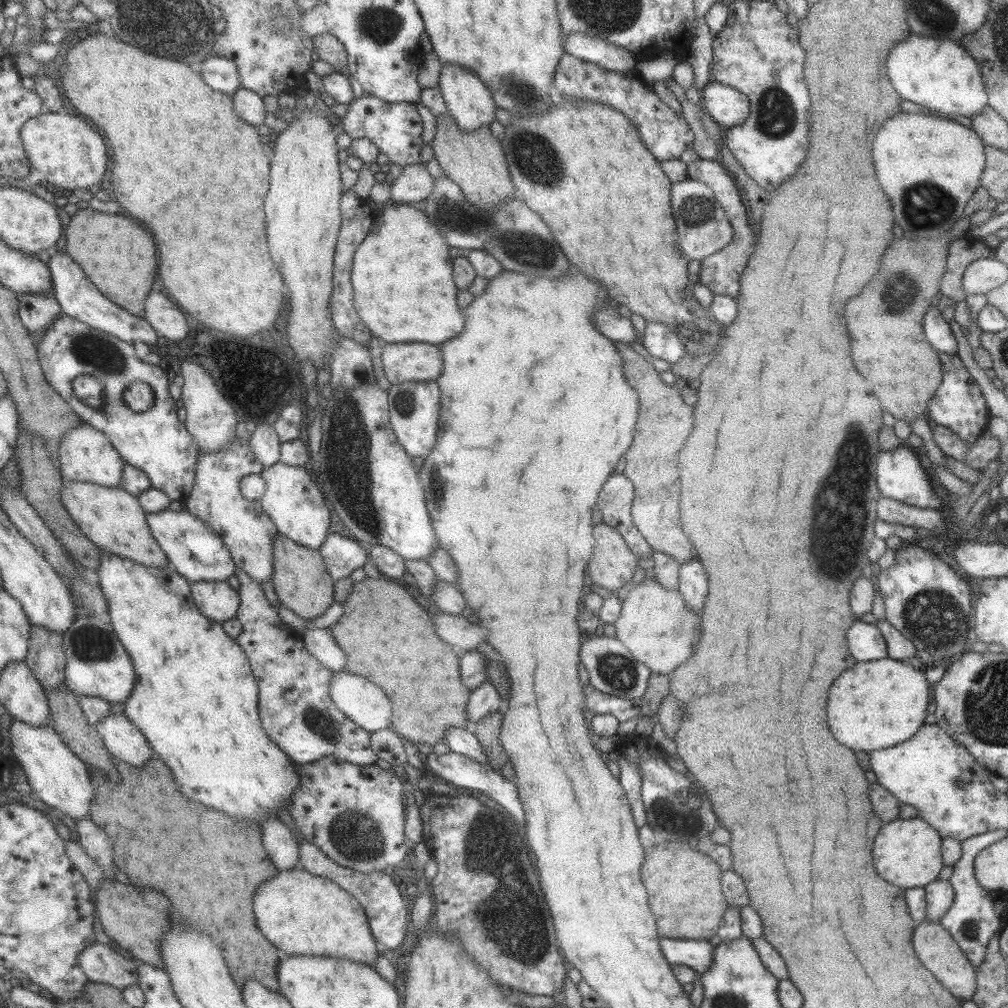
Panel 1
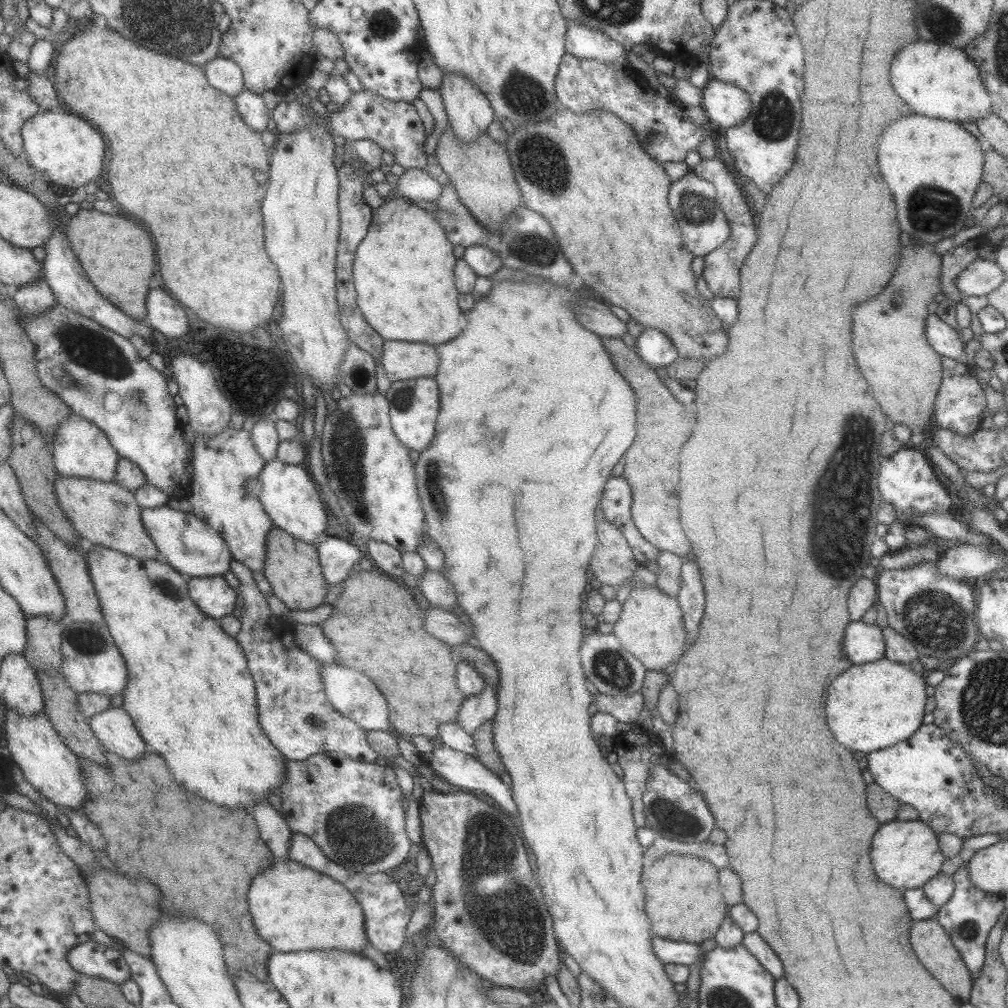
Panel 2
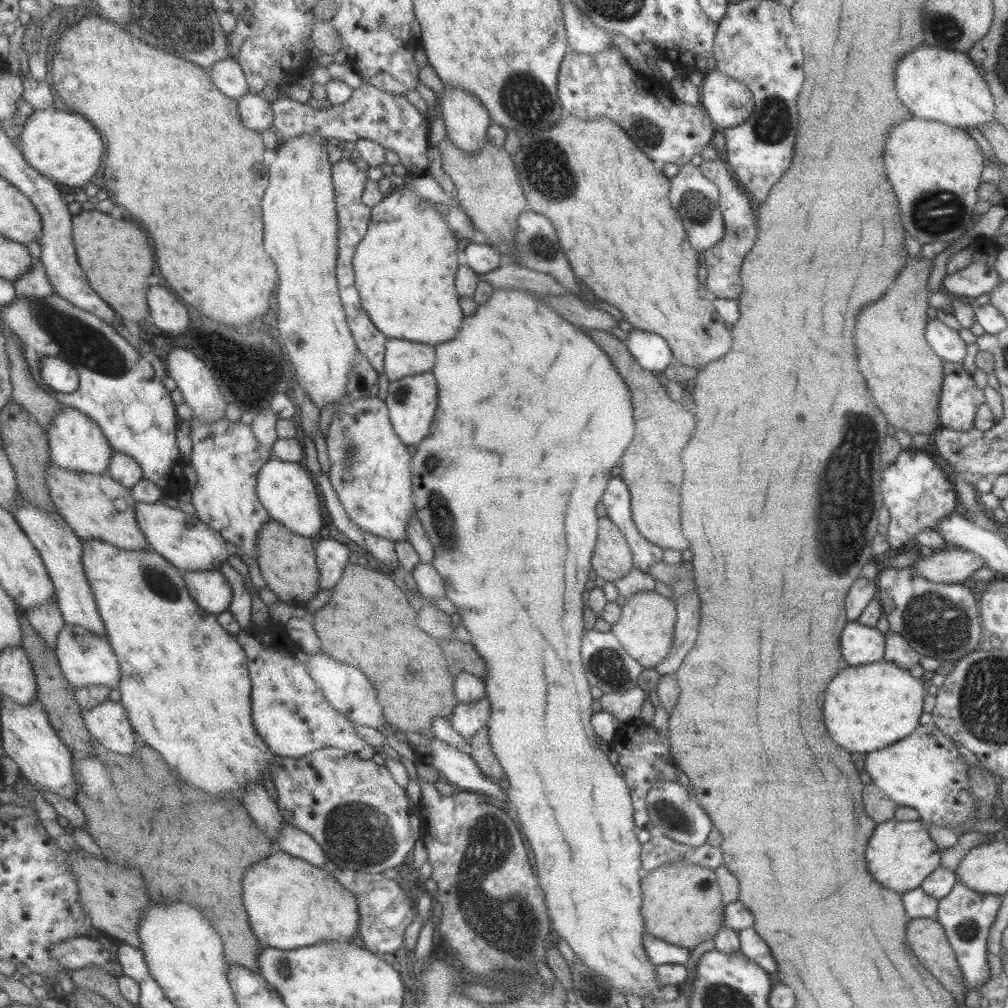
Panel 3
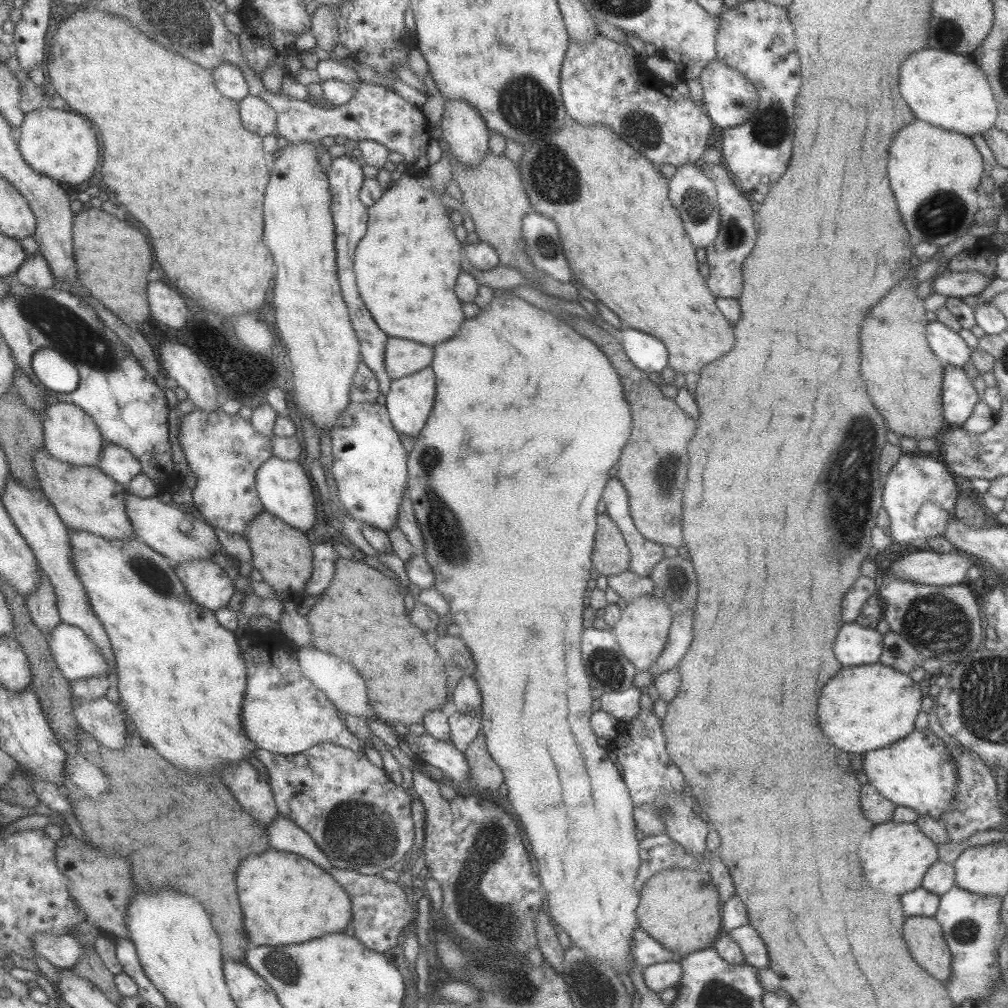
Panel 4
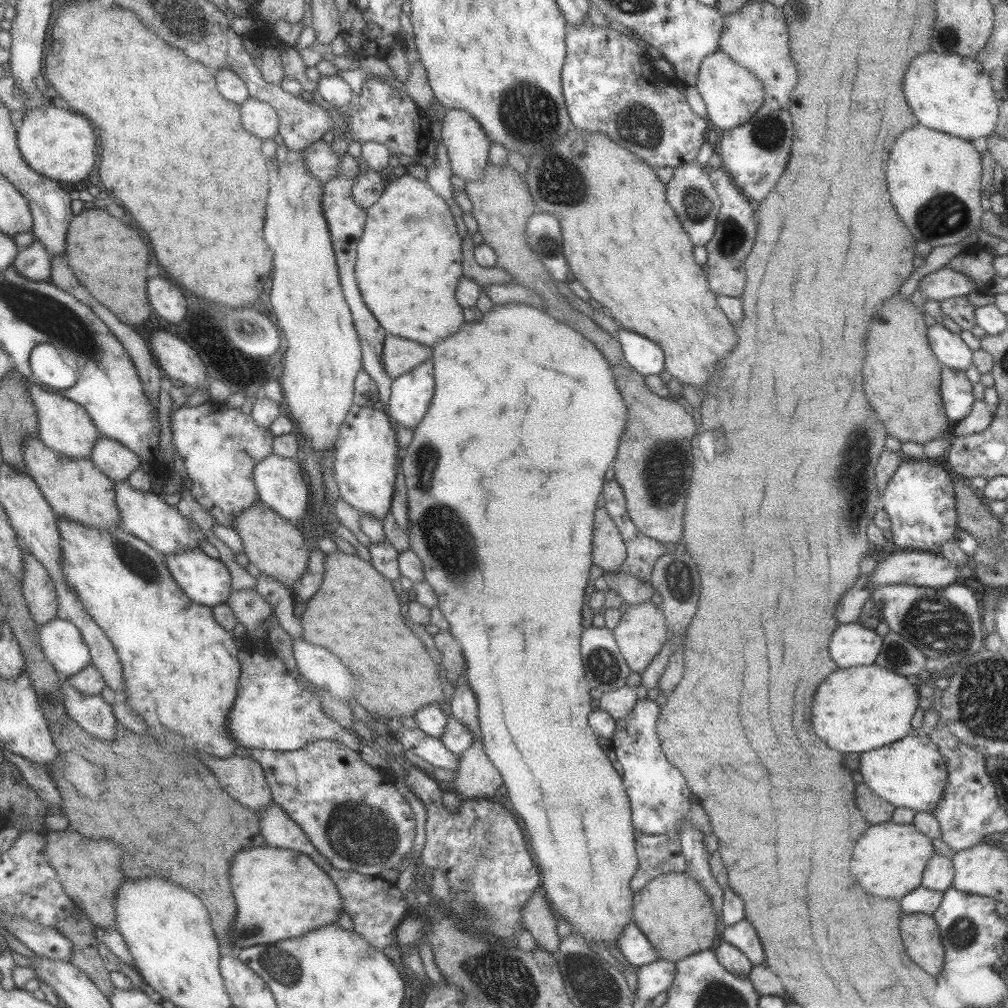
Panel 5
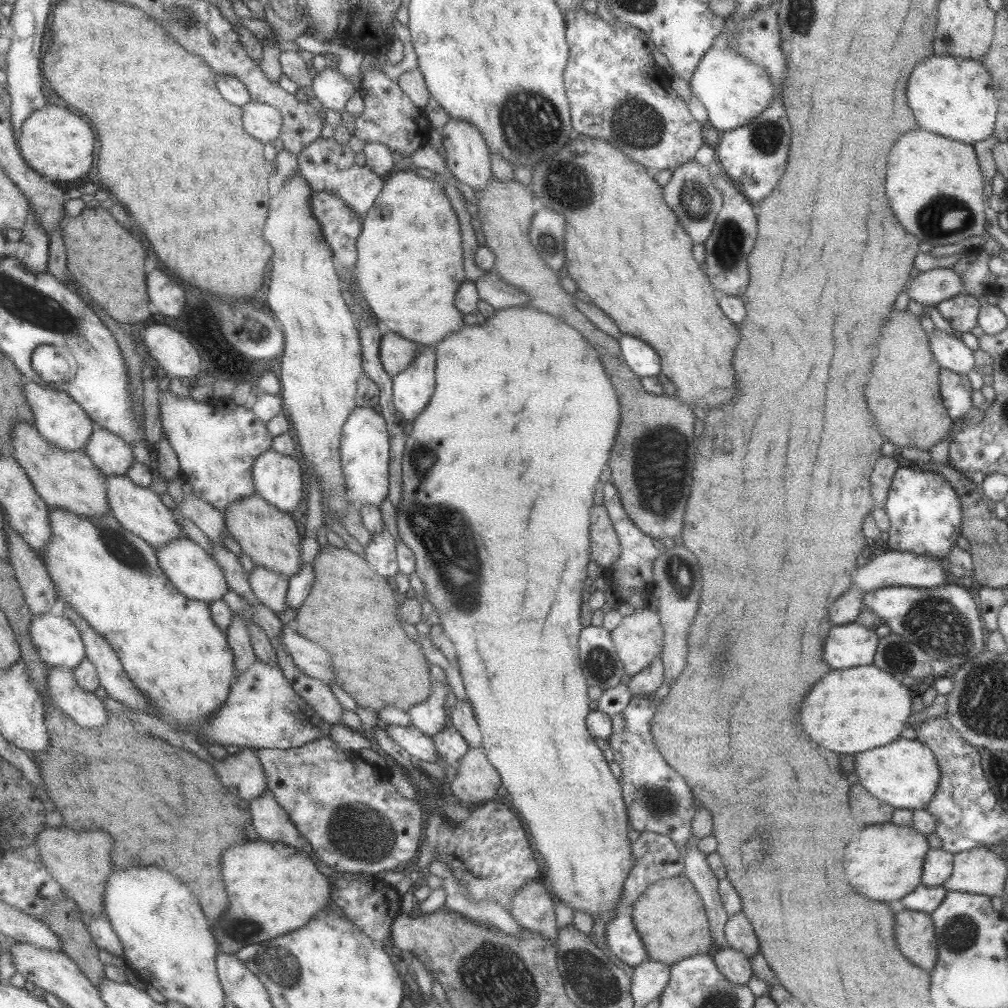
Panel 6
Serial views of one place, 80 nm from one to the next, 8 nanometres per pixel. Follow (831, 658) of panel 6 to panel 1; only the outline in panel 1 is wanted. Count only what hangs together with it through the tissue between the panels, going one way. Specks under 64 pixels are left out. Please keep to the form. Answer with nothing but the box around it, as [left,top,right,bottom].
[847,622,887,662]

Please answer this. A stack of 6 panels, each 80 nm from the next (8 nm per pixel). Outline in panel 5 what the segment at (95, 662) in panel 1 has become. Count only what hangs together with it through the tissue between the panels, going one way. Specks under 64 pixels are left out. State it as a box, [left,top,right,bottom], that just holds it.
[38,616,90,677]

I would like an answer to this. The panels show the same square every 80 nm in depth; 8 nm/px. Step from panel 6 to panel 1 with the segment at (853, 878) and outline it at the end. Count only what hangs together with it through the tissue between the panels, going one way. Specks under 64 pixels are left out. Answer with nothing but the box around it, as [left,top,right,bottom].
[873,817,944,888]

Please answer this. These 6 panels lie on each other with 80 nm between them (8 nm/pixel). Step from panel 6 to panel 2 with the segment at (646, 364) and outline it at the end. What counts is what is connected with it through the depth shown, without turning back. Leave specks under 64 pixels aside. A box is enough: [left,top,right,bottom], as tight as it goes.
[634,328,679,370]

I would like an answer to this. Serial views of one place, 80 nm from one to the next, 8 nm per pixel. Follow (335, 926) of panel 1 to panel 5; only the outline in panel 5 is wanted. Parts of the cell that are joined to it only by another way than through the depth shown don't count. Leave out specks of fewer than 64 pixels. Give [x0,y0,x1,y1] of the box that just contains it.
[228,845,342,946]

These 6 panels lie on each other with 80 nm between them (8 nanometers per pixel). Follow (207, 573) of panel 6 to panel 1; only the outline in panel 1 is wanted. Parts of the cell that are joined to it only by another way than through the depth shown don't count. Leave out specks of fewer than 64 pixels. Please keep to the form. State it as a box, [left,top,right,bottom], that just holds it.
[190,581,239,622]

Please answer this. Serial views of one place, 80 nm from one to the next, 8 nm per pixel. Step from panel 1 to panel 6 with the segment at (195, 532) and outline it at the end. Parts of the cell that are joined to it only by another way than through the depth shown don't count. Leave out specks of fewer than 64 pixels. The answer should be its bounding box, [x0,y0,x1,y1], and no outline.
[106,475,183,548]

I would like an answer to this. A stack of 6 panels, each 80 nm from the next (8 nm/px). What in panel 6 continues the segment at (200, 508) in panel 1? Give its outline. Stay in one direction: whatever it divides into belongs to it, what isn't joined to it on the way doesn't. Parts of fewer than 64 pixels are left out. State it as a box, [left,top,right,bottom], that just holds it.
[158,391,273,514]

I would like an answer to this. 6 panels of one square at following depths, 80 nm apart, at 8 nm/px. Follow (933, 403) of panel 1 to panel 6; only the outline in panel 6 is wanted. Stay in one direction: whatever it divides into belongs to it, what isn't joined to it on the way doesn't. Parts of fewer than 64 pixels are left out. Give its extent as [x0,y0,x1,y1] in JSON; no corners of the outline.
[939,369,972,420]

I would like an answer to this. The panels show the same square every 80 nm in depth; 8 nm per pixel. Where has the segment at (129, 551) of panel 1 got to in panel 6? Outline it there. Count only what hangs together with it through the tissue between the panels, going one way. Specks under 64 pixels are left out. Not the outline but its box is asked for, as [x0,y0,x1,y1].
[12,421,110,518]

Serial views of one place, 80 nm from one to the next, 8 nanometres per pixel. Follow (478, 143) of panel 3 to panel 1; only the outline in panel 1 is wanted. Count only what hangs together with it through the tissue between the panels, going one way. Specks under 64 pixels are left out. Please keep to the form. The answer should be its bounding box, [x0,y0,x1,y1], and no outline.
[438,64,495,134]

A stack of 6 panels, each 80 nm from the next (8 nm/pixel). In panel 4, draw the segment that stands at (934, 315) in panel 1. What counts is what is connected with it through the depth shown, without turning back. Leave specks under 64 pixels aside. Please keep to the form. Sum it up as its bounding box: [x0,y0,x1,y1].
[925,322,972,366]

